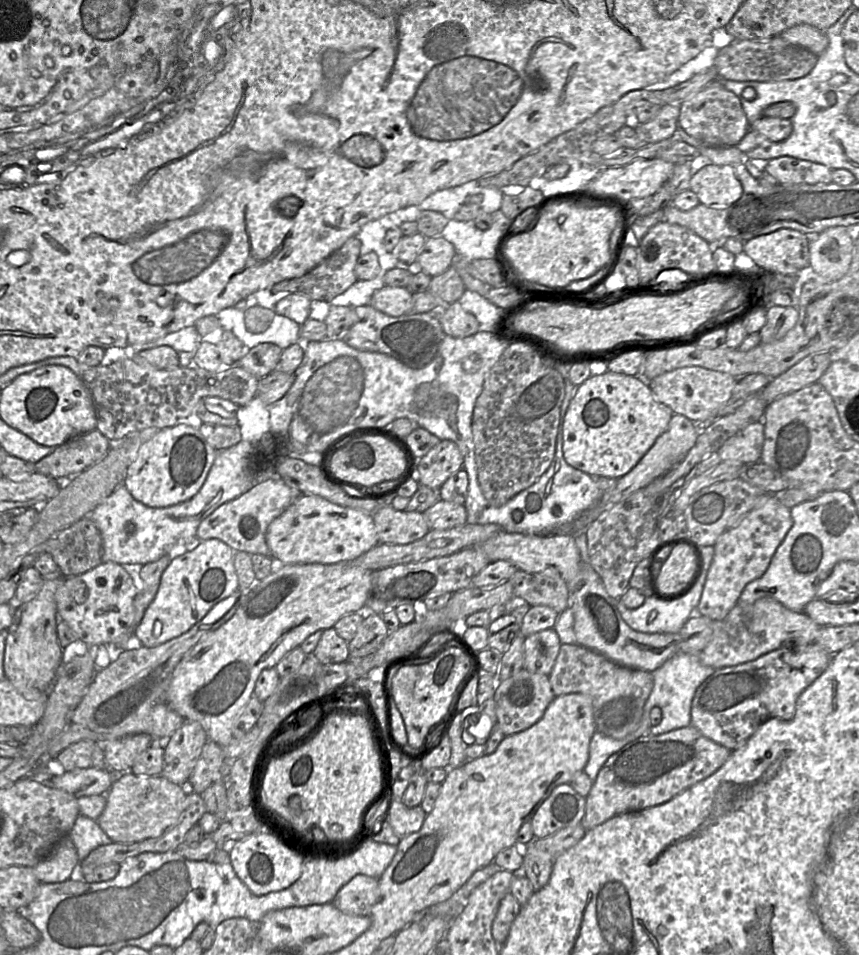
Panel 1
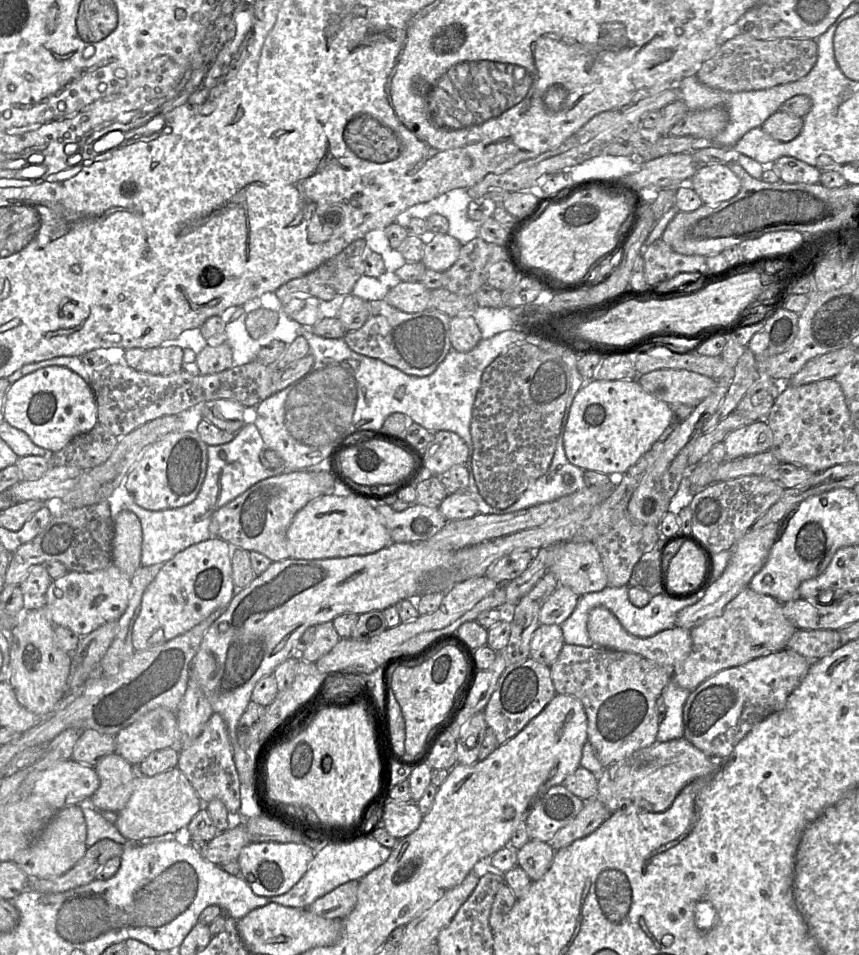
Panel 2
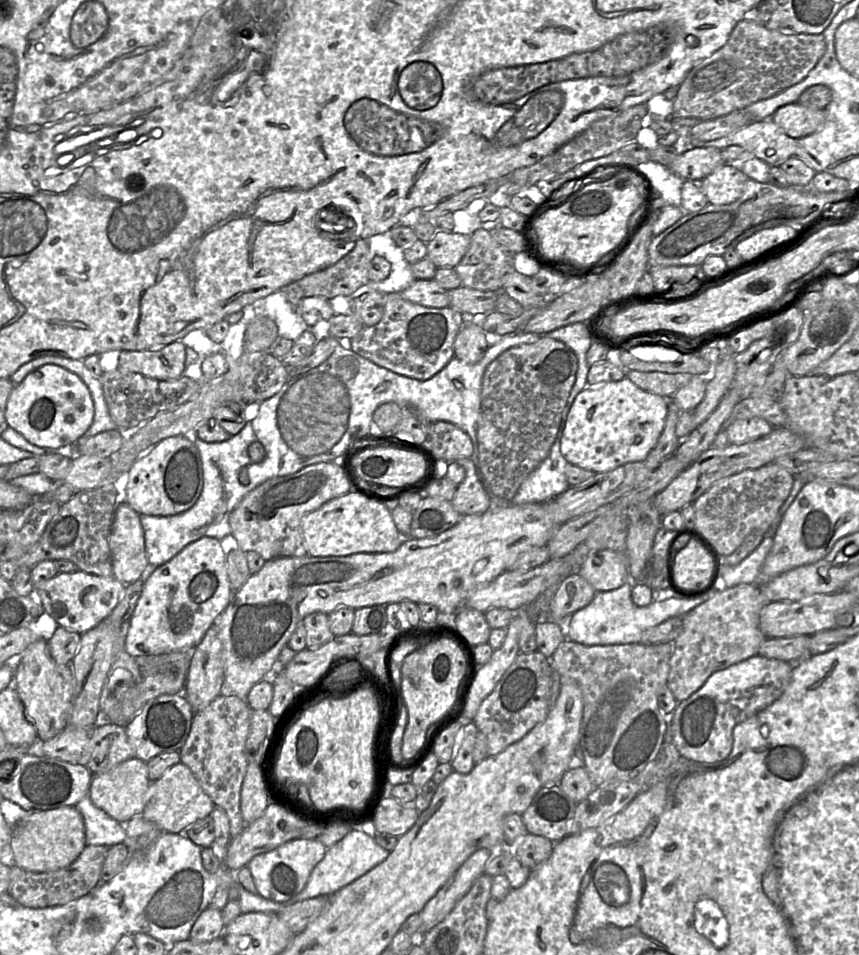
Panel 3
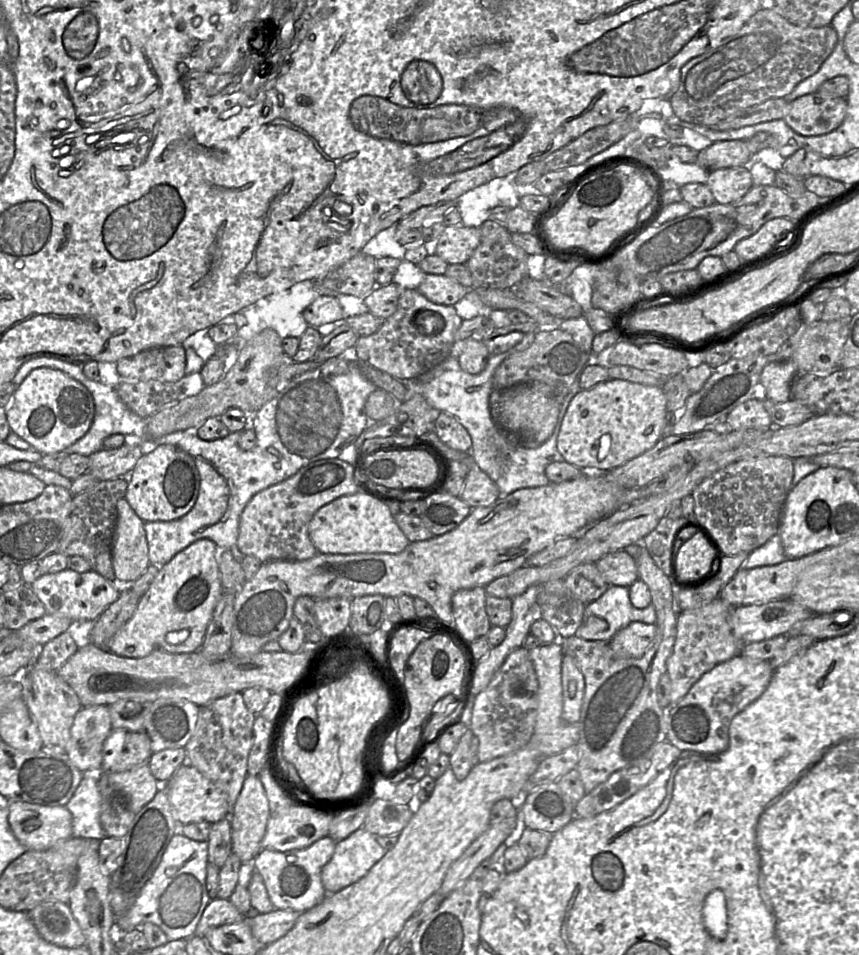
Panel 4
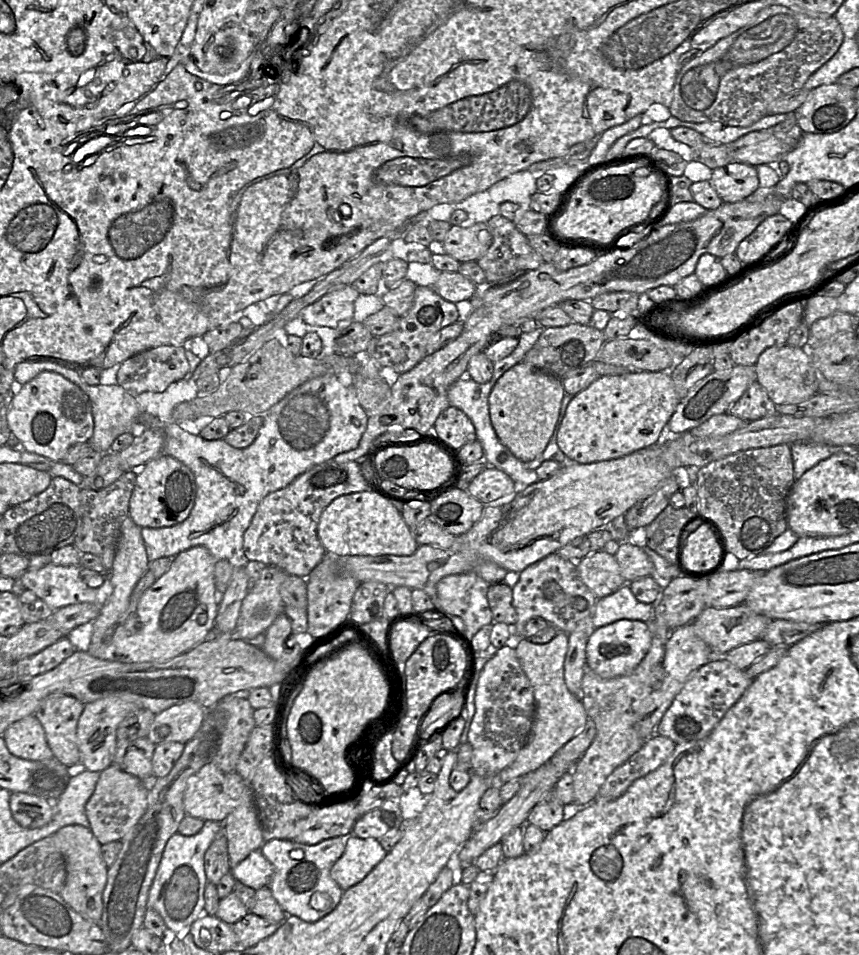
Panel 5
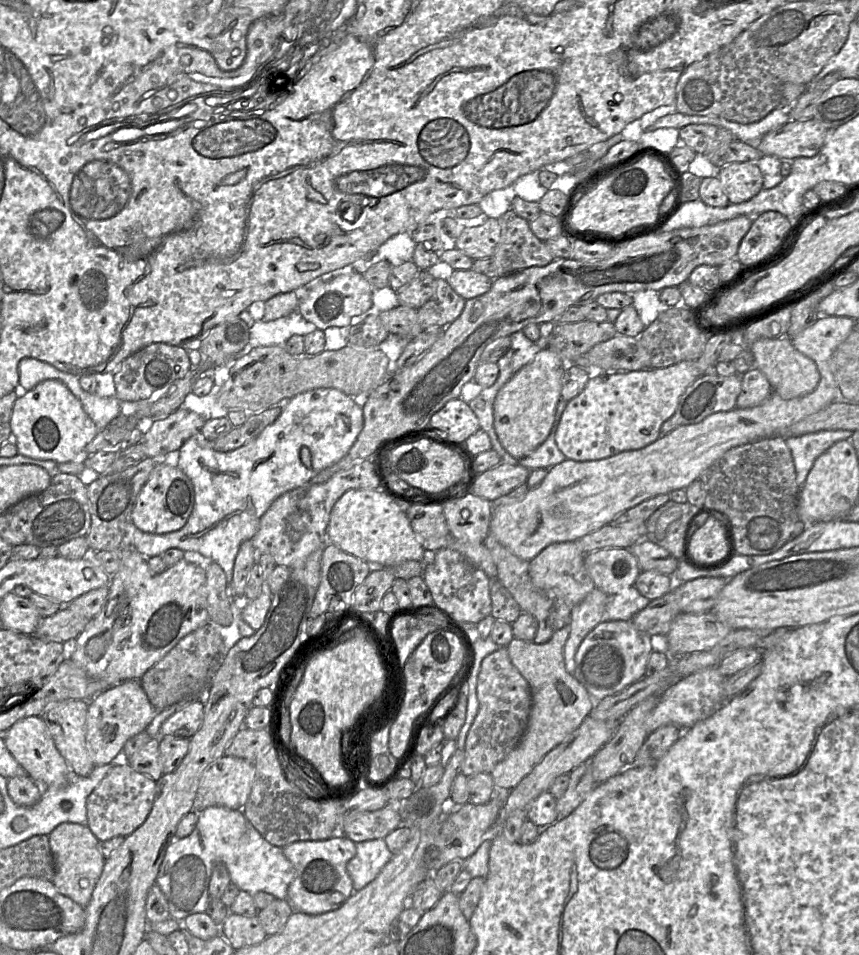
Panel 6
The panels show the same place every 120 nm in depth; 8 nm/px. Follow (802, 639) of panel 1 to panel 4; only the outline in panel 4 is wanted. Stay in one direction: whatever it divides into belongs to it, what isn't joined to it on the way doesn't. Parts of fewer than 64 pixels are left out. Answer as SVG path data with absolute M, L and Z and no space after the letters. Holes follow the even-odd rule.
M720 597L709 604L688 611L678 612L676 639L666 668L671 681L670 704L676 704L701 676L716 665L740 655L742 645L732 633L729 617L732 607Z

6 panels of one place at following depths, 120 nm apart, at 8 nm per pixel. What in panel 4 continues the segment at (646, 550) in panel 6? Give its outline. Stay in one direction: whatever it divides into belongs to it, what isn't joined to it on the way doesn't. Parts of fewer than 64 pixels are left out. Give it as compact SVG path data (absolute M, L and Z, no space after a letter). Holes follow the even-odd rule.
M625 549L603 556L596 562L596 566L610 586L629 588L639 579L636 559Z

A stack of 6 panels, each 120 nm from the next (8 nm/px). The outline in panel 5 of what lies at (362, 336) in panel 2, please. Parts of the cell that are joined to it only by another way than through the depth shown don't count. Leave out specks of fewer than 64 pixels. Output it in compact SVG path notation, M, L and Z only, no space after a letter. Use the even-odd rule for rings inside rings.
M417 286L412 307L399 318L396 327L382 336L374 336L367 347L367 353L381 367L388 367L397 374L414 368L427 356L426 346L435 333L459 320L455 303L442 298L433 287Z

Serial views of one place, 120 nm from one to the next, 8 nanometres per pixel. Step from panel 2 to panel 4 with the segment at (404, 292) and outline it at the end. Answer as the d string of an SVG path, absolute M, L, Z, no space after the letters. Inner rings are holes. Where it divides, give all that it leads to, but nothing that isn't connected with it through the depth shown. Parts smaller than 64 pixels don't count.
M426 274L417 290L431 302L455 305L468 292L468 288L446 275Z

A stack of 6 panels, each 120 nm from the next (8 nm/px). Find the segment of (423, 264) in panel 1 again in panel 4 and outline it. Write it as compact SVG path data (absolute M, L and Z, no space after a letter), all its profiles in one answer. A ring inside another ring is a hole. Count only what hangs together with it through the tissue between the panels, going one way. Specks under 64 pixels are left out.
M446 226L435 244L435 254L448 264L464 264L480 242L480 227Z

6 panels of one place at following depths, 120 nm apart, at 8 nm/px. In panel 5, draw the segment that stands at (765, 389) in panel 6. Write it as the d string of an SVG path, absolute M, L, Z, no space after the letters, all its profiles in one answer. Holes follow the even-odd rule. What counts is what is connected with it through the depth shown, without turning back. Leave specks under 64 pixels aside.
M754 380L743 395L731 406L729 412L742 420L754 421L777 413L777 405L765 389Z

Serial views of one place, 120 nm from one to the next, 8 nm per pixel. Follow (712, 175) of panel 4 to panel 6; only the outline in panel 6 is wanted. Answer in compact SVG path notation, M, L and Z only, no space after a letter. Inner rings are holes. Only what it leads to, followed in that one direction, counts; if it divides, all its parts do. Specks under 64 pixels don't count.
M754 162L725 165L718 178L730 204L746 202L763 189L764 175Z

